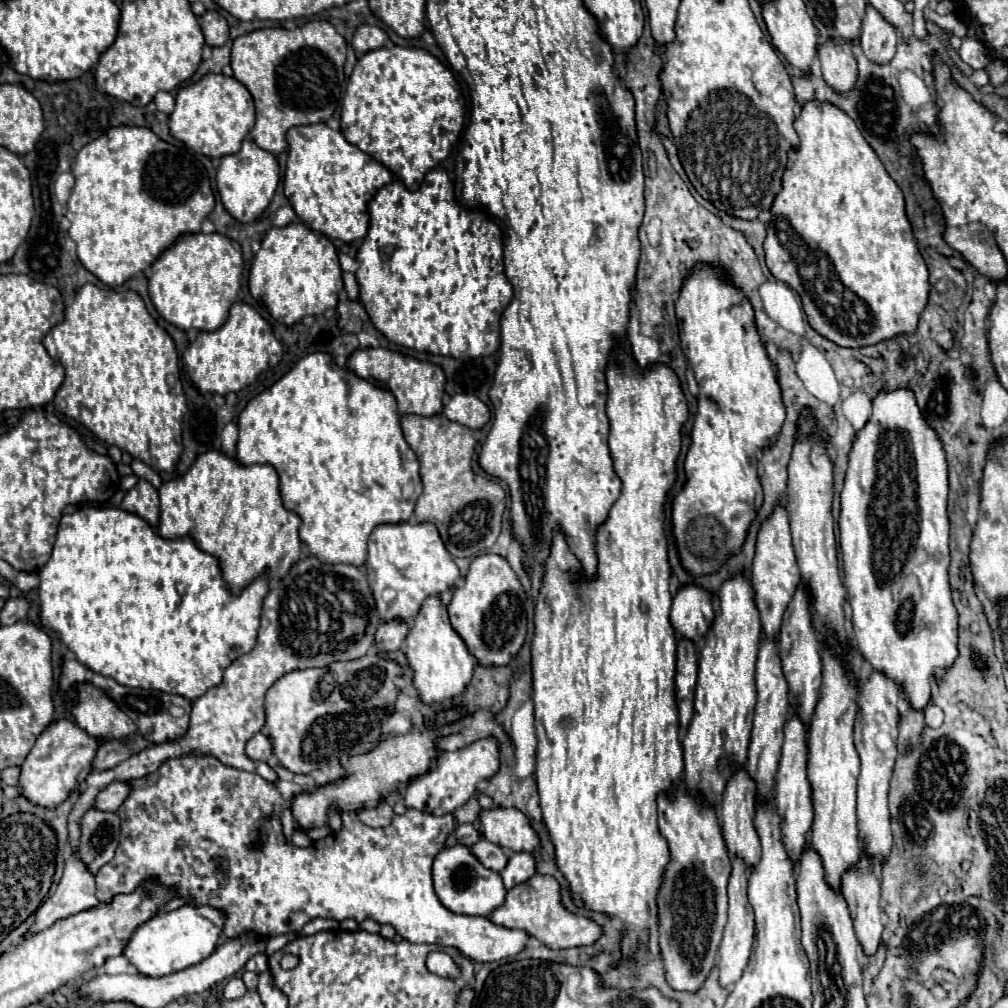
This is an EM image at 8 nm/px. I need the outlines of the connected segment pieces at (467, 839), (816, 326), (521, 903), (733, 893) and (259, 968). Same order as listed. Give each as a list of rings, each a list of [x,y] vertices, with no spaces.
[[[464,823],[464,825],[454,827],[454,831],[448,835],[444,847],[454,847],[454,843],[462,843],[462,845],[470,847],[470,845],[476,843],[478,839],[480,839],[478,829],[476,829],[474,825],[470,825],[470,823]]]
[[[810,101],[802,107],[800,117],[794,123],[796,133],[800,137],[800,147],[798,151],[792,151],[788,157],[788,169],[784,173],[782,179],[782,191],[776,195],[774,205],[770,209],[772,213],[772,221],[768,225],[768,237],[764,241],[764,251],[766,251],[766,265],[770,269],[770,273],[784,281],[786,285],[790,285],[802,299],[802,307],[806,311],[808,323],[814,331],[818,331],[820,335],[824,335],[828,341],[840,345],[840,347],[848,347],[848,349],[858,349],[858,347],[868,347],[868,345],[876,345],[880,341],[886,339],[894,339],[898,335],[904,333],[914,333],[918,327],[918,319],[920,313],[924,311],[924,307],[928,305],[928,295],[930,295],[930,281],[928,281],[928,269],[926,263],[918,251],[918,243],[914,239],[912,233],[912,225],[906,217],[904,211],[904,197],[902,191],[898,189],[896,181],[886,173],[882,161],[878,159],[878,155],[874,153],[874,149],[864,141],[862,133],[858,131],[856,123],[838,107],[830,105],[830,103],[818,103],[818,101]]]
[[[534,875],[528,881],[512,887],[506,893],[504,905],[496,907],[488,919],[500,927],[522,929],[550,949],[570,949],[580,945],[592,945],[602,933],[602,929],[592,919],[568,913],[562,907],[560,885],[554,877],[548,877],[548,875]]]
[[[732,855],[732,875],[728,881],[728,899],[730,899],[730,907],[728,907],[728,925],[724,931],[724,939],[720,945],[720,957],[718,957],[718,981],[724,989],[730,989],[740,977],[742,971],[746,969],[748,957],[750,957],[750,949],[752,949],[752,939],[754,939],[754,911],[748,903],[746,897],[746,879],[748,879],[748,871],[742,859]]]
[[[264,953],[254,955],[248,963],[246,963],[246,971],[254,971],[254,973],[264,973],[268,971],[268,957]]]

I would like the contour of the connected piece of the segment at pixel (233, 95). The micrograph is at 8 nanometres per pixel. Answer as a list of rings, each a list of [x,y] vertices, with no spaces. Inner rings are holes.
[[[216,73],[204,75],[200,81],[180,89],[176,109],[170,115],[170,133],[200,155],[224,157],[240,151],[242,141],[254,127],[254,101],[250,91],[234,77]]]

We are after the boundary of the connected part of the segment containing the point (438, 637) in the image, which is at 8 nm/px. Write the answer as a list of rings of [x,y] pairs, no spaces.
[[[428,597],[420,609],[420,613],[414,617],[404,653],[408,659],[408,665],[412,669],[412,683],[420,695],[420,701],[426,705],[442,703],[446,699],[458,697],[466,691],[472,673],[474,673],[474,657],[468,653],[464,641],[460,635],[452,629],[448,621],[448,611],[440,603],[440,597]]]

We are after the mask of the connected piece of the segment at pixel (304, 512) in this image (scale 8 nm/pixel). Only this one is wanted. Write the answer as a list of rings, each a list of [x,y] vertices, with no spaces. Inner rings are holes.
[[[314,353],[308,355],[304,359],[300,359],[296,363],[296,367],[292,367],[278,383],[274,383],[268,391],[260,393],[258,397],[254,397],[246,409],[240,413],[238,417],[238,429],[240,429],[240,437],[238,437],[238,449],[236,449],[236,459],[240,465],[272,465],[278,473],[280,479],[280,495],[284,501],[284,507],[292,513],[296,513],[302,519],[300,525],[300,539],[308,545],[310,553],[320,559],[322,563],[350,563],[356,567],[362,567],[366,563],[366,541],[372,533],[372,529],[376,525],[382,523],[404,523],[404,521],[412,521],[414,517],[414,505],[416,499],[422,493],[422,481],[420,481],[420,473],[418,473],[418,459],[414,455],[414,451],[410,449],[410,445],[404,441],[402,429],[400,429],[400,415],[396,411],[396,399],[390,391],[386,389],[378,389],[374,383],[356,377],[352,371],[348,369],[340,369],[338,365],[334,365],[332,357],[328,353]]]

